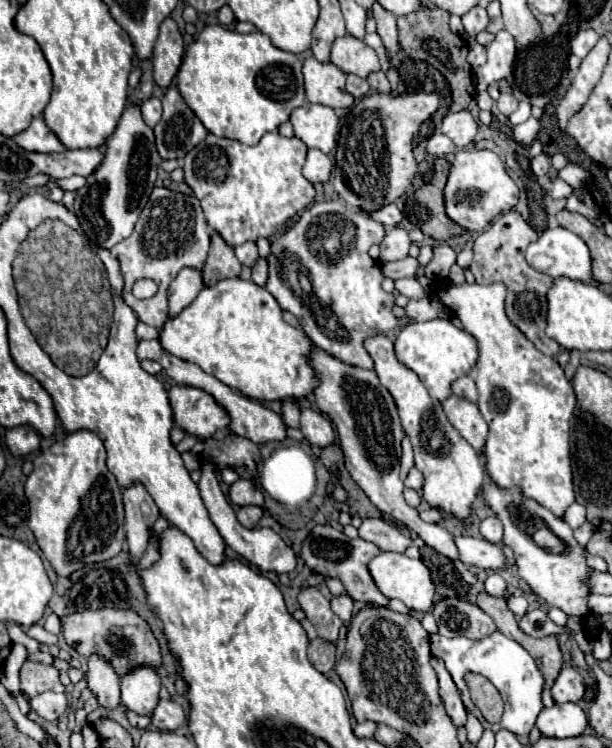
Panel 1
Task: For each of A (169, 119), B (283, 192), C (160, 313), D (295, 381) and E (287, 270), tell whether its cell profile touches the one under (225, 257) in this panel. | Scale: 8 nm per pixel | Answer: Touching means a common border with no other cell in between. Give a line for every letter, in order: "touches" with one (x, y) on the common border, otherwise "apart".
A: apart
B: touches (223, 239)
C: touches (208, 250)
D: touches (221, 279)
E: apart

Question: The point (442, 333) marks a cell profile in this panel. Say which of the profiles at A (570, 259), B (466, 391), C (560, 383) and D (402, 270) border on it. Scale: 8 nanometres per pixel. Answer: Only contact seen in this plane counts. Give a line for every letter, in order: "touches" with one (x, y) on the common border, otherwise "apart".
A: apart
B: touches (457, 379)
C: touches (477, 348)
D: apart

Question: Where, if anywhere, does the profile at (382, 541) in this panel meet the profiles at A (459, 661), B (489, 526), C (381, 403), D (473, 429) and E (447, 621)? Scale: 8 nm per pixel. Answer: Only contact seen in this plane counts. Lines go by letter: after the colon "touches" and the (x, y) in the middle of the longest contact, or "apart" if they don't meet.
A: apart
B: apart
C: touches (390, 519)
D: apart
E: apart

